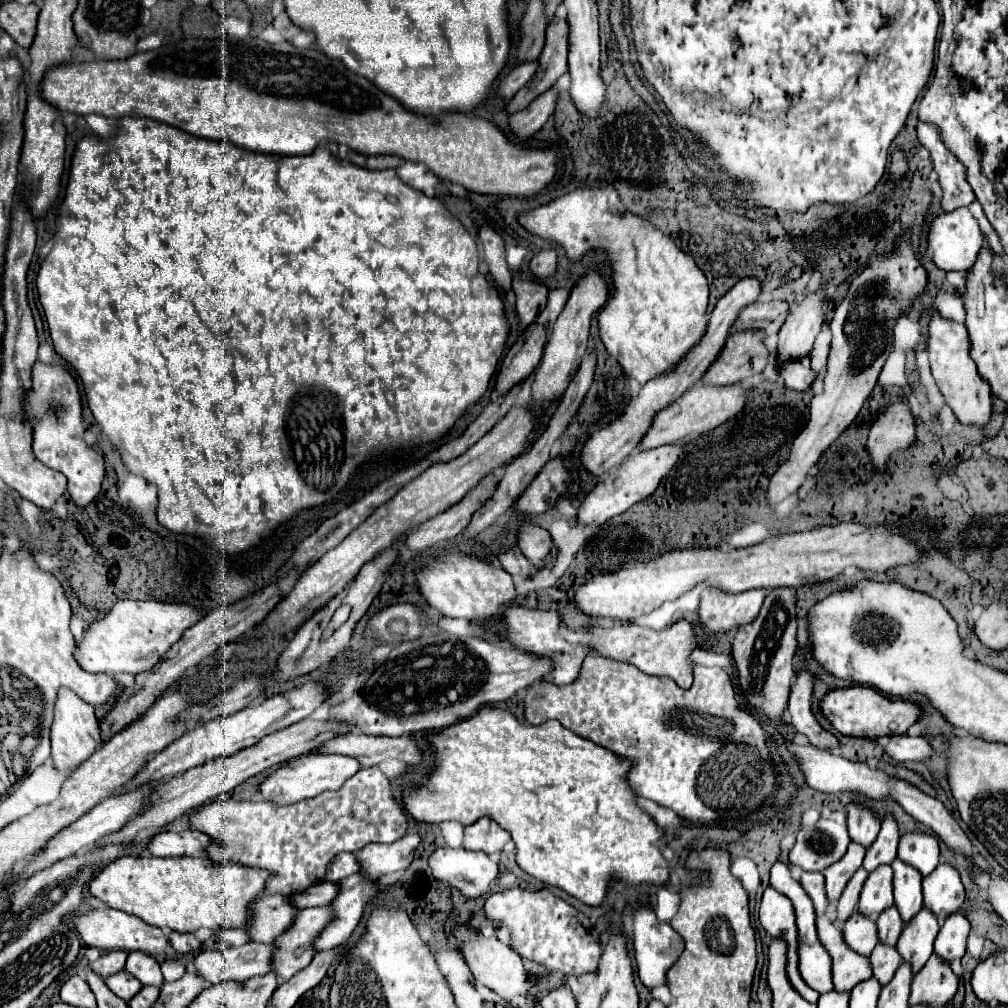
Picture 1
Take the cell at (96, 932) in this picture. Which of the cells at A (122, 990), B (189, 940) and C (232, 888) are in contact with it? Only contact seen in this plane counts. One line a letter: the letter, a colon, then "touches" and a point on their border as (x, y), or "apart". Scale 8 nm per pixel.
A: apart
B: touches (169, 942)
C: touches (139, 918)

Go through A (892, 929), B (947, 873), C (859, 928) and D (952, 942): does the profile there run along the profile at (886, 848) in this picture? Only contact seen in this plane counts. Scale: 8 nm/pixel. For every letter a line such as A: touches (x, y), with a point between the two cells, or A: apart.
A: apart
B: apart
C: apart
D: apart

